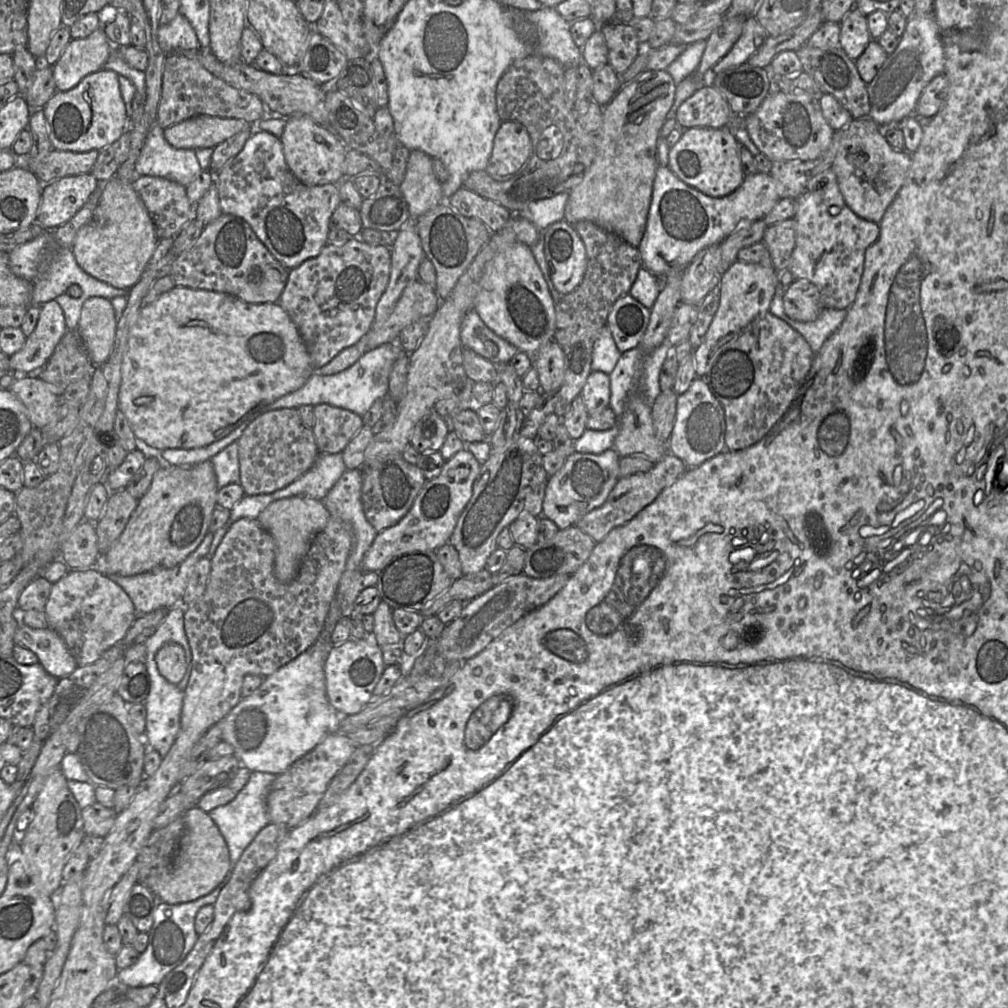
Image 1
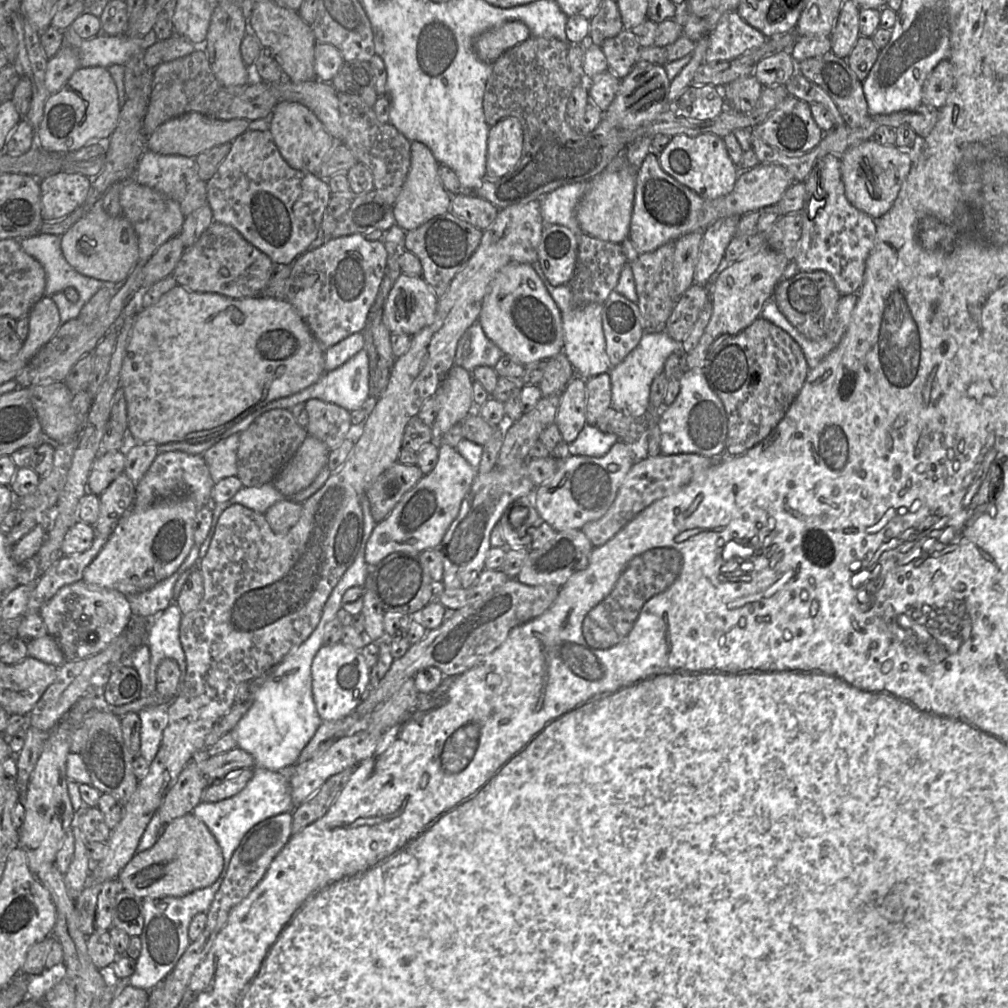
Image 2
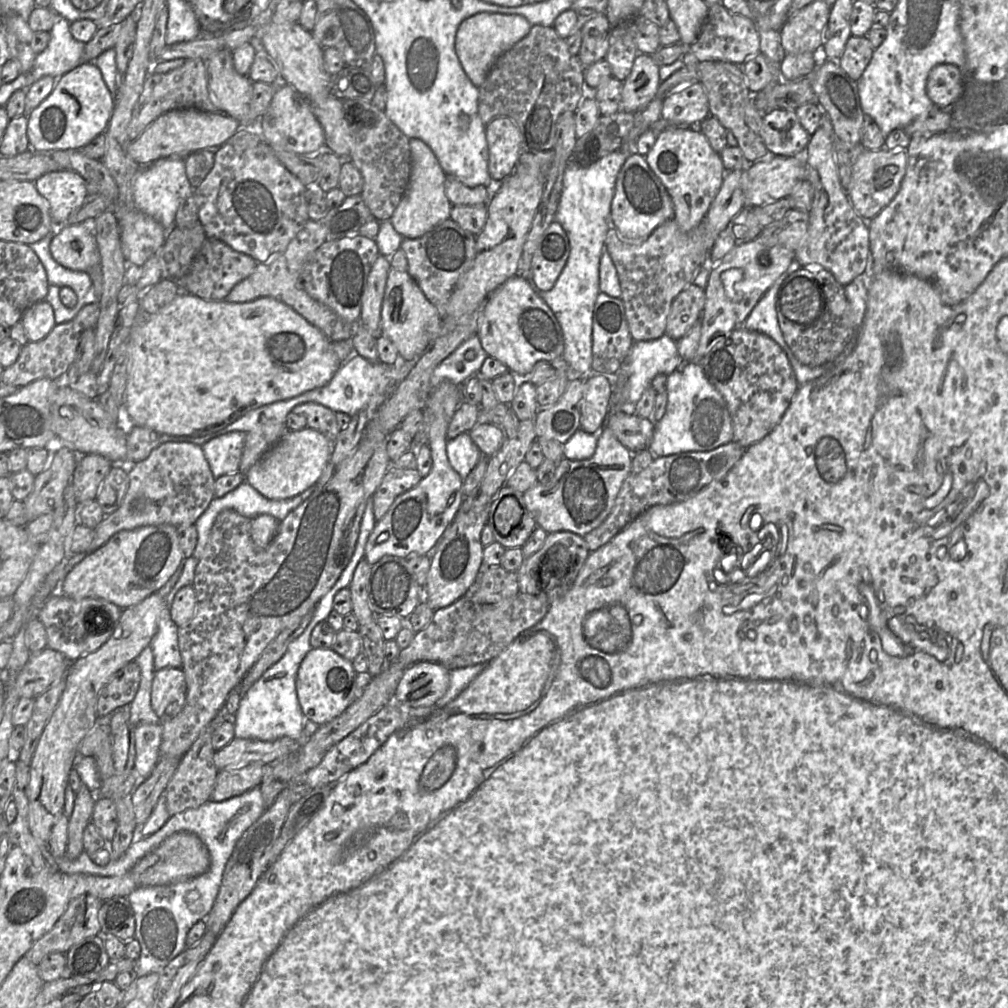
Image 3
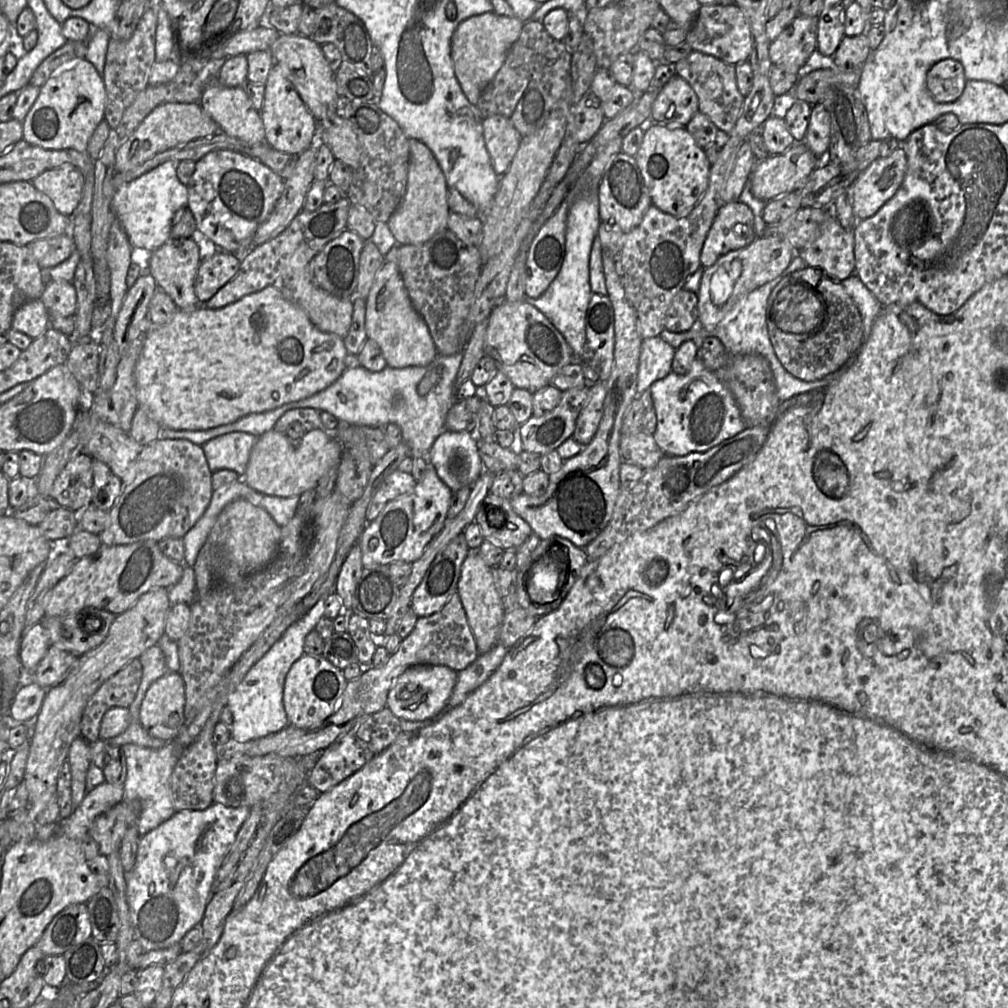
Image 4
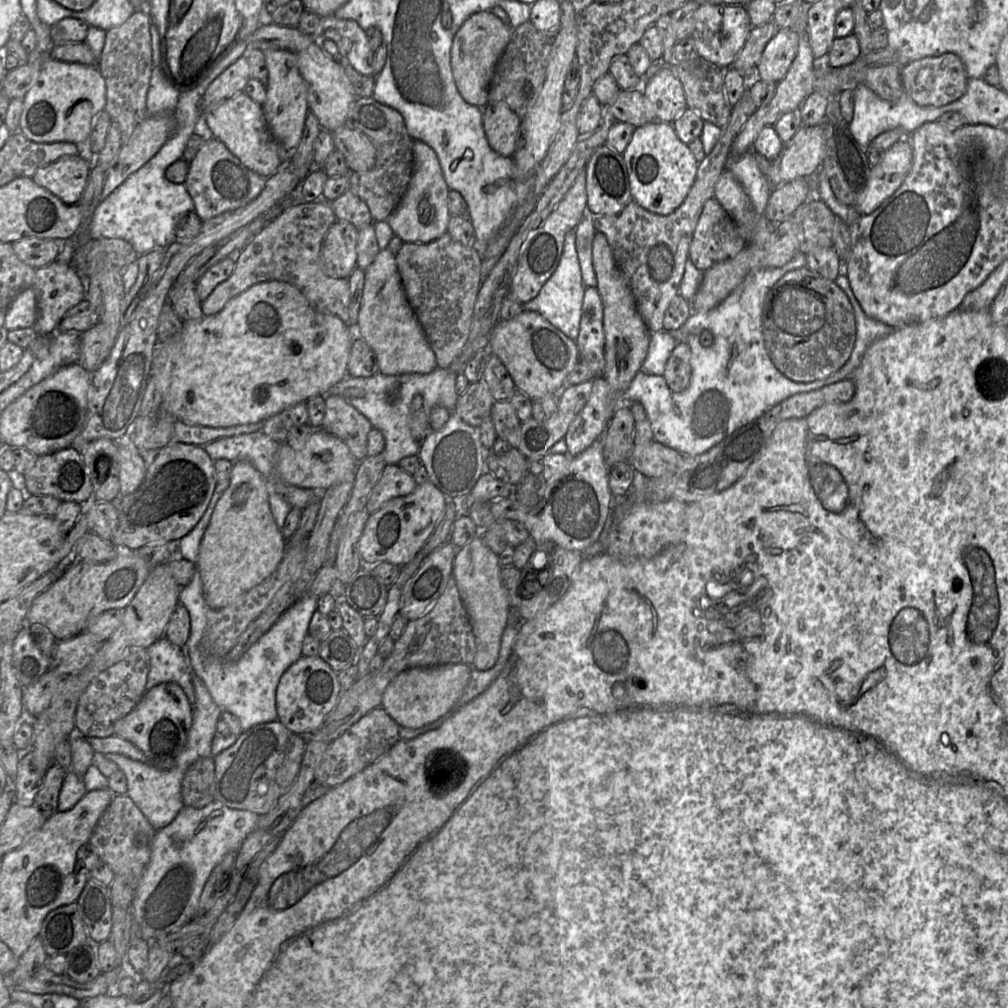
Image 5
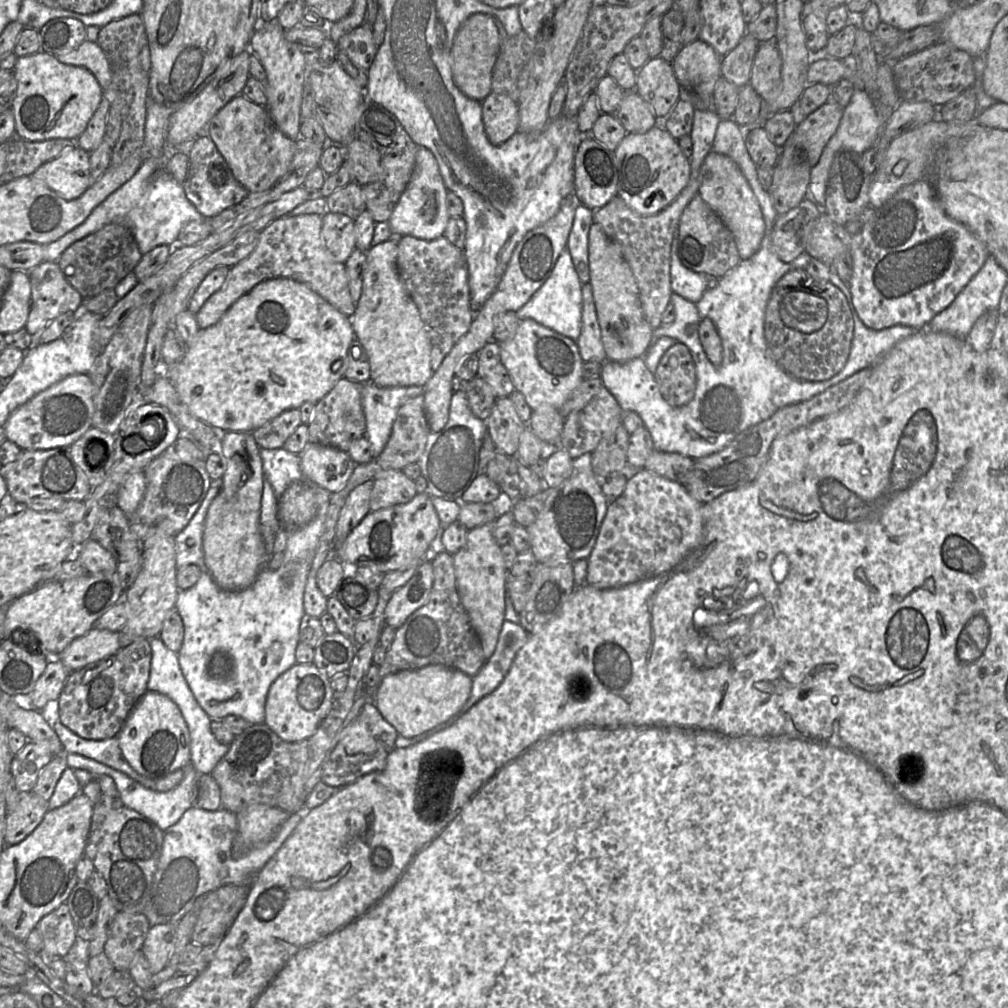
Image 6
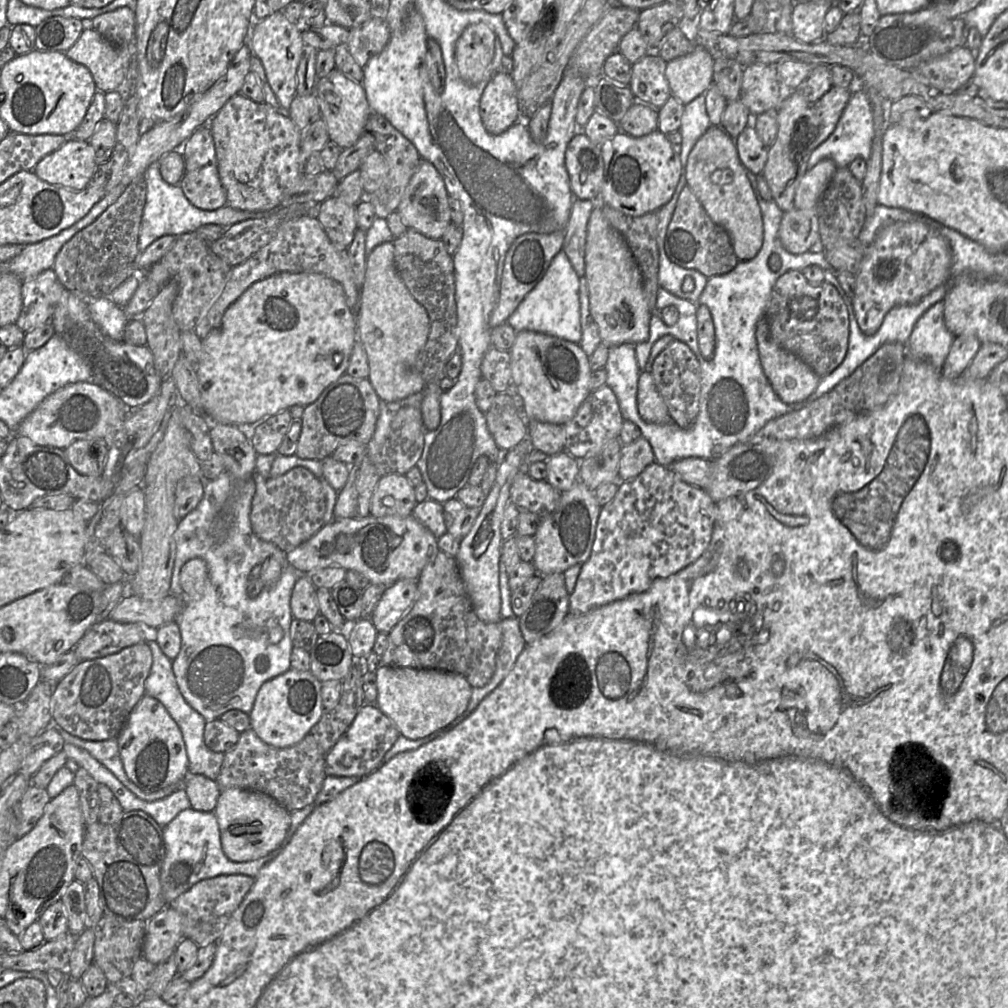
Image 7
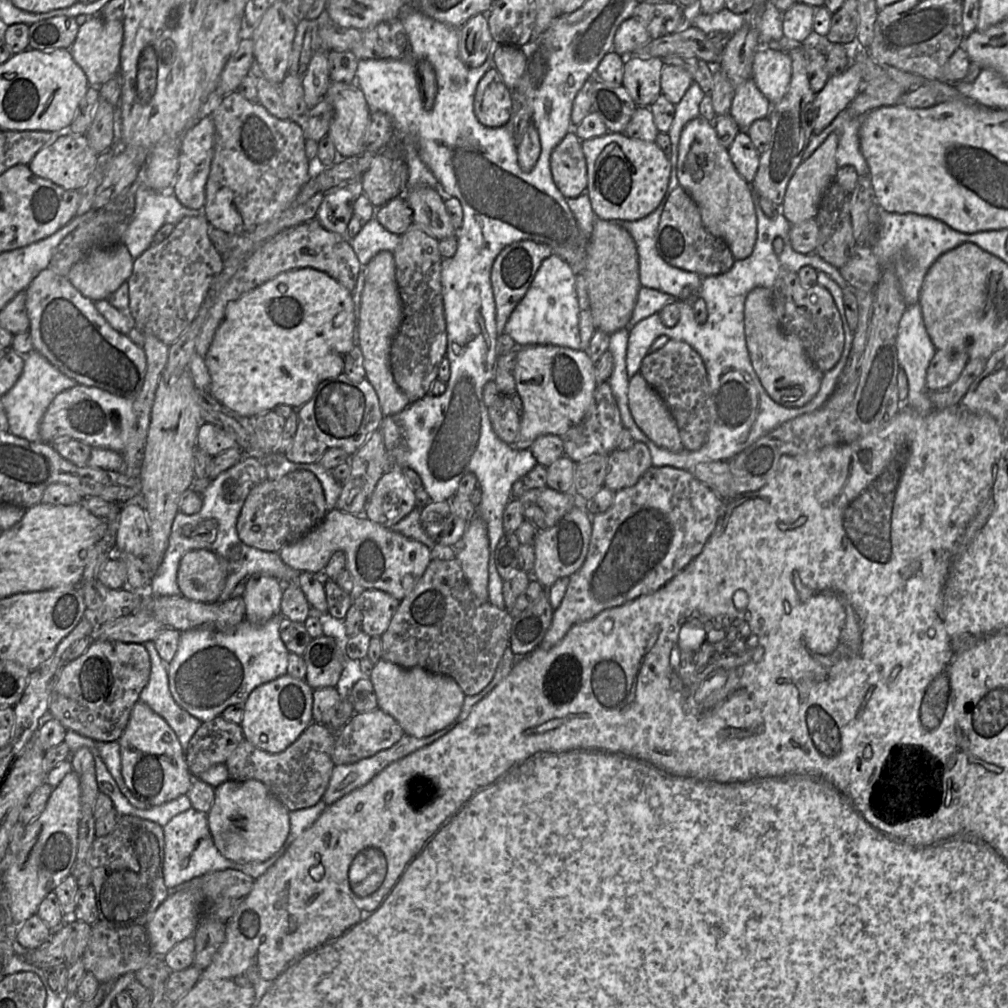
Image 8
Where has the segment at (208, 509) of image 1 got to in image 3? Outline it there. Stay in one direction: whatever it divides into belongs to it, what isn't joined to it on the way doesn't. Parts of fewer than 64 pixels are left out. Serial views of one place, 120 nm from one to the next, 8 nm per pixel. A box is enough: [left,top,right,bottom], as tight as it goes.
[58,524,183,610]

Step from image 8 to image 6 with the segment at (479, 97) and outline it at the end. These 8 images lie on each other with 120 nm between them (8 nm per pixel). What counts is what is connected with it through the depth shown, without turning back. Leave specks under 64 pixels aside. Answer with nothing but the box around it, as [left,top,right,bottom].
[482,92,519,145]

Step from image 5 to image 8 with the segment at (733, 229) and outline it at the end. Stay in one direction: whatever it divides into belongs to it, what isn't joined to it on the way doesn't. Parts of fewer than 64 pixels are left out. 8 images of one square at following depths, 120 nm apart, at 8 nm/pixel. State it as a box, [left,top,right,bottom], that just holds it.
[656,185,735,277]

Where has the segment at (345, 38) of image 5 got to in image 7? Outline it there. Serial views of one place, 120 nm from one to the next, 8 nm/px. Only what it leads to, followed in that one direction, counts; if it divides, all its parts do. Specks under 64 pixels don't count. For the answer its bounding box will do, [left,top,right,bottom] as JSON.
[347,17,390,68]

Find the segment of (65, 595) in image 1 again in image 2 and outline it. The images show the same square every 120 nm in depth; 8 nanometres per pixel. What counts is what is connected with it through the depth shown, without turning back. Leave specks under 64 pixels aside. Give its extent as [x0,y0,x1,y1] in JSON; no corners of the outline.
[39,580,133,662]

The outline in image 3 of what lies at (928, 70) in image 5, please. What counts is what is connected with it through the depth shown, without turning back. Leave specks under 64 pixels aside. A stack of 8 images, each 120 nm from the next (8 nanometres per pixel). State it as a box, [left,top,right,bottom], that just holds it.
[926,63,963,110]

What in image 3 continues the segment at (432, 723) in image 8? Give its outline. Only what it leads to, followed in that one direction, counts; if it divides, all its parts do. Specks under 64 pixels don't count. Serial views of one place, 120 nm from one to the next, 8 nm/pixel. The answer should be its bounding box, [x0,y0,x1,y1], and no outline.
[394,661,449,707]

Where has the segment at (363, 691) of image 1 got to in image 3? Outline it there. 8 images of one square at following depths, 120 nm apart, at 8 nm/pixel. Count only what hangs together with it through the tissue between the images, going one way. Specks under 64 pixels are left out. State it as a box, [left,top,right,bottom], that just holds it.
[296,649,364,726]

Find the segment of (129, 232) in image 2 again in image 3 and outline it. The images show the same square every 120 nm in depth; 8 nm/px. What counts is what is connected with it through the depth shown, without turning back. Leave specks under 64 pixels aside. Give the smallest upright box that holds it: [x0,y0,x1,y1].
[50,223,100,272]

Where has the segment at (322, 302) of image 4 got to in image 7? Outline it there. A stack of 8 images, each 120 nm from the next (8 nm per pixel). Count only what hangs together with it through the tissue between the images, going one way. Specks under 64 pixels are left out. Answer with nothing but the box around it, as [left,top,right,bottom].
[194,216,360,339]

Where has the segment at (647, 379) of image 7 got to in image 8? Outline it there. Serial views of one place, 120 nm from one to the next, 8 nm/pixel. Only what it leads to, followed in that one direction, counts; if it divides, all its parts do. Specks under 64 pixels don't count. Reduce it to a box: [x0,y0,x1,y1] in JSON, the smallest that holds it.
[628,373,684,452]

